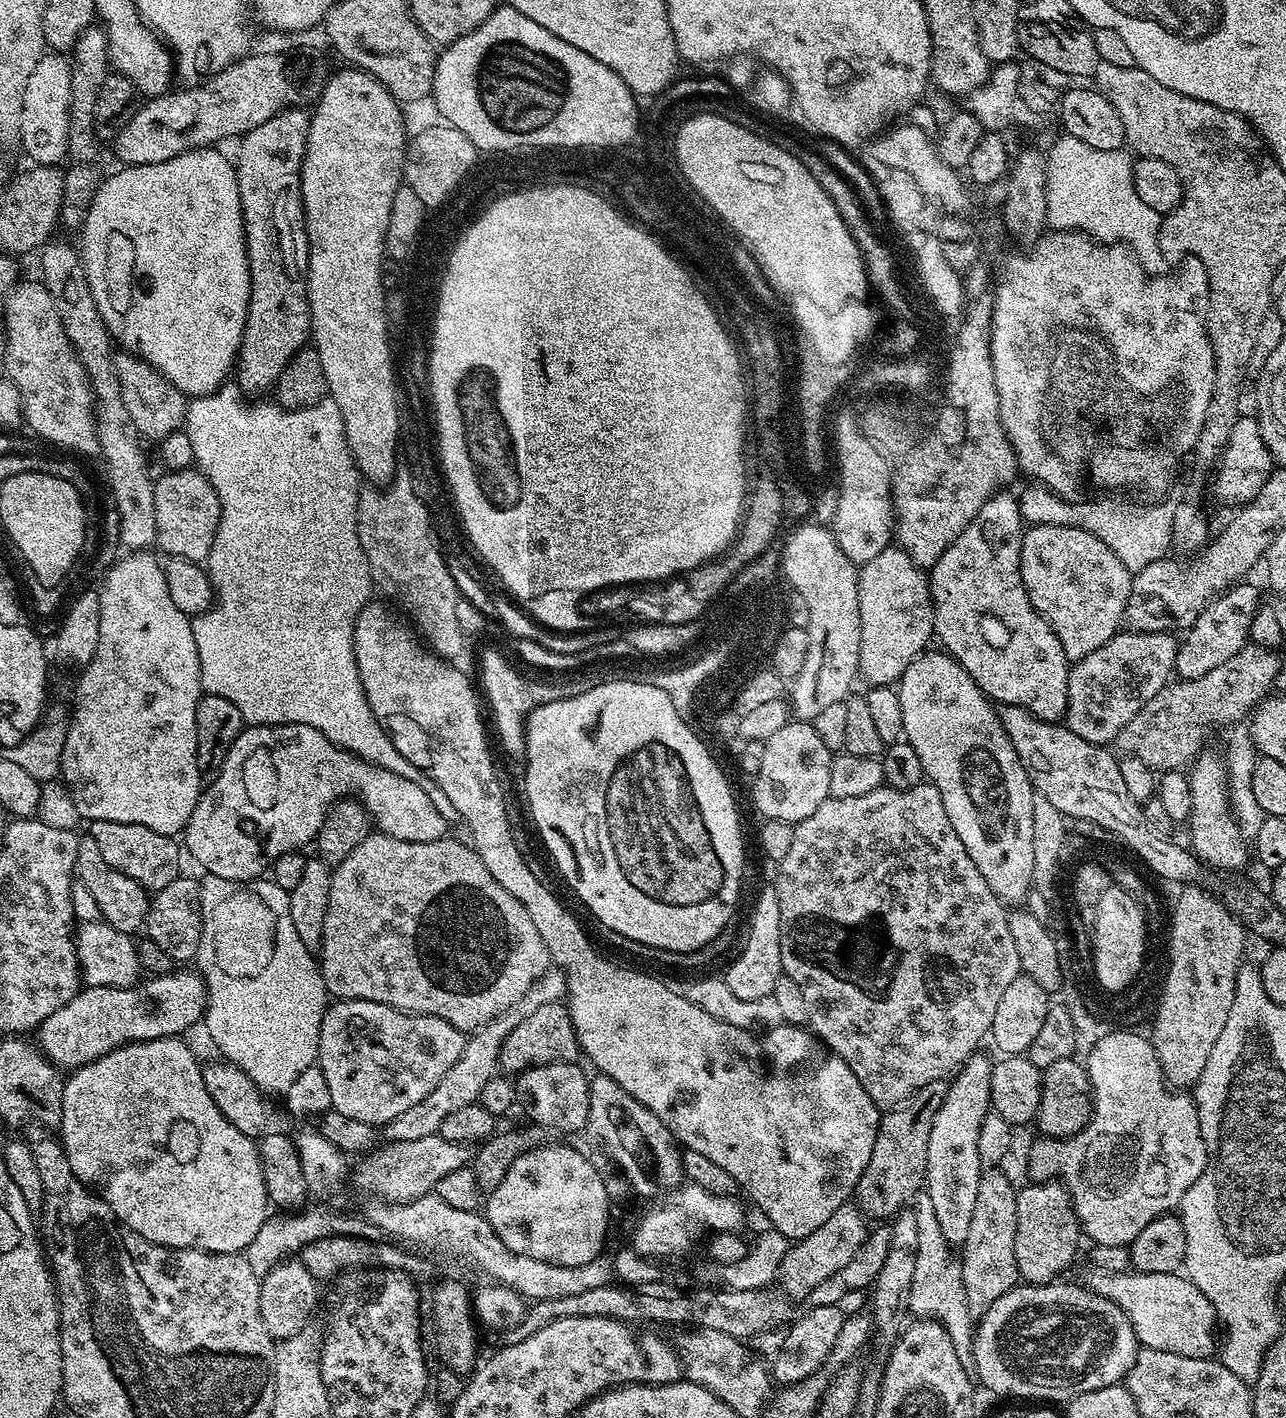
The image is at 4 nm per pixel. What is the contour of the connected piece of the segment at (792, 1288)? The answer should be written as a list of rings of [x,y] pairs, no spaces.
[[[855,1203],[838,1206],[838,1210],[834,1210],[834,1214],[830,1214],[830,1218],[826,1218],[826,1222],[822,1222],[822,1226],[814,1230],[814,1234],[795,1241],[789,1247],[786,1258],[782,1258],[778,1277],[779,1291],[783,1292],[789,1301],[807,1301],[808,1295],[814,1290],[814,1286],[818,1286],[818,1282],[826,1282],[830,1274],[842,1270],[842,1266],[846,1266],[846,1262],[850,1262],[850,1258],[858,1254],[869,1231],[869,1221]]]

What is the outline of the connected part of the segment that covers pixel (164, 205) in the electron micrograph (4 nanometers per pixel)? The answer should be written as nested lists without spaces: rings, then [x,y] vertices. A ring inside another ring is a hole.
[[[219,147],[195,148],[186,154],[178,154],[178,158],[170,158],[166,162],[154,162],[153,164],[130,164],[121,167],[121,172],[116,172],[112,177],[105,179],[101,183],[100,189],[94,194],[94,202],[90,206],[90,210],[84,219],[82,235],[84,235],[84,248],[82,247],[82,259],[84,261],[84,273],[88,276],[90,282],[90,290],[94,294],[94,302],[98,306],[98,314],[102,314],[102,318],[108,327],[108,334],[113,341],[123,351],[130,352],[134,356],[141,356],[150,366],[154,366],[166,377],[169,382],[179,392],[183,392],[189,398],[198,396],[209,396],[211,392],[217,392],[221,384],[229,379],[230,373],[233,371],[234,365],[237,363],[240,354],[240,343],[242,342],[242,334],[246,326],[246,318],[248,317],[248,303],[250,302],[250,266],[248,265],[248,247],[244,241],[244,219],[242,218],[242,206],[240,205],[240,195],[238,194],[238,178],[236,177],[236,166],[231,159],[228,160],[220,153]]]

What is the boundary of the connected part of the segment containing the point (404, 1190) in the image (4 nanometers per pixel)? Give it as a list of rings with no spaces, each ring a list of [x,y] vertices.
[[[439,1134],[426,1138],[414,1138],[414,1142],[393,1140],[383,1146],[359,1157],[360,1165],[357,1168],[355,1165],[354,1176],[356,1172],[356,1184],[365,1192],[366,1197],[388,1201],[389,1204],[410,1203],[412,1200],[420,1199],[435,1190],[438,1182],[442,1182],[442,1178],[446,1178],[446,1174],[450,1174],[459,1168],[469,1167],[470,1164],[469,1145],[446,1142],[446,1138],[442,1138]]]

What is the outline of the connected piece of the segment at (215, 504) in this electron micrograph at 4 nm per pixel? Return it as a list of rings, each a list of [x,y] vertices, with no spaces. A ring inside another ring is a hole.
[[[195,467],[177,472],[165,471],[154,483],[154,522],[156,523],[156,544],[165,552],[165,557],[177,560],[207,561],[210,546],[214,546],[214,534],[218,534],[220,503],[214,486]]]

